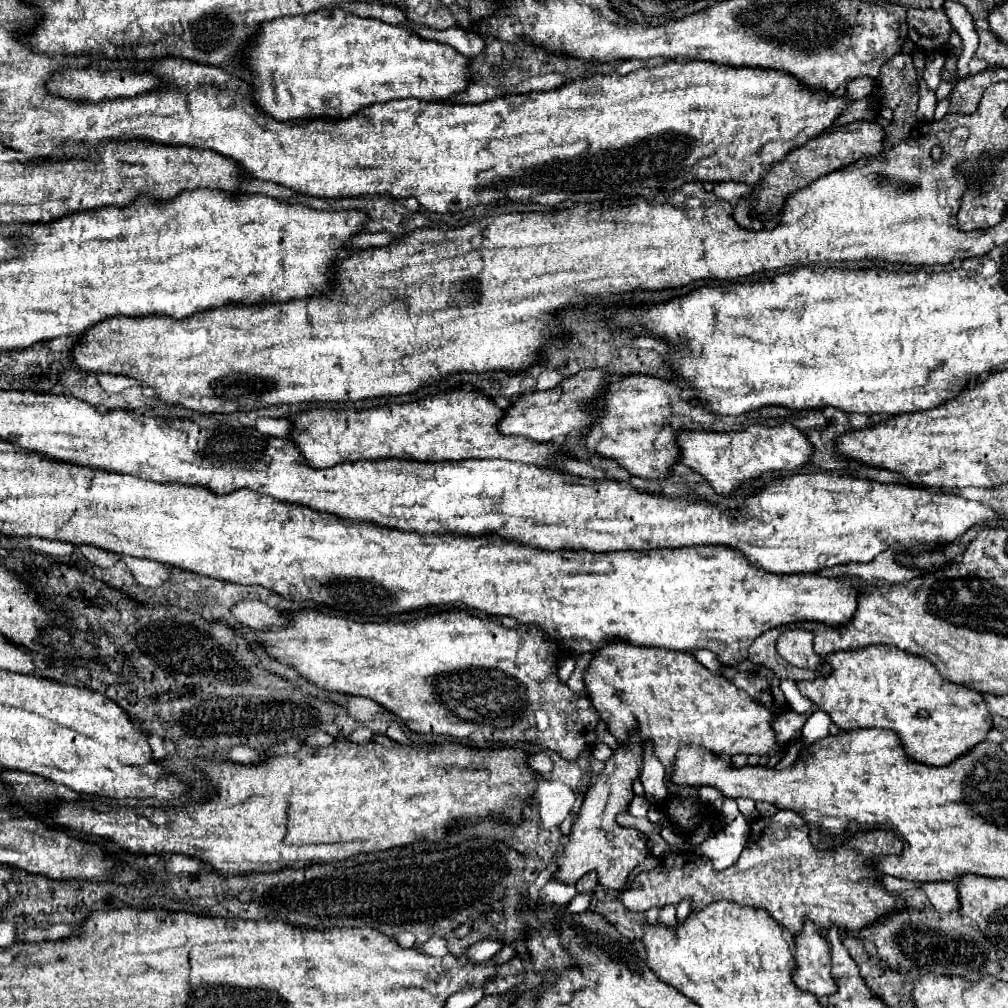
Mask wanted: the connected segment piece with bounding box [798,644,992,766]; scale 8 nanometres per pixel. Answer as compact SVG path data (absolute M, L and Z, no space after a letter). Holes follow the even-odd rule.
M882 644L842 650L826 656L826 664L832 670L822 674L820 656L808 646L802 646L802 658L804 654L806 658L814 658L816 678L812 682L798 682L798 688L816 708L824 710L844 732L856 728L894 730L908 750L908 756L916 762L948 766L980 744L992 730L992 714L986 710L984 696L974 688L942 678L936 666L922 656ZM920 710L924 712L922 718L918 716Z

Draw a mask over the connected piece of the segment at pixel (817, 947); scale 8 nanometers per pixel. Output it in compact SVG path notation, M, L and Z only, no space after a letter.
M806 920L804 930L796 936L796 986L804 992L812 992L816 998L828 998L836 992L836 980L830 972L830 944L816 926Z

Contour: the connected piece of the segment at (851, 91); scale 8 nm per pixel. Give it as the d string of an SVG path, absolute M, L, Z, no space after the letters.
M862 76L862 78L852 80L846 88L848 88L848 90L846 90L846 96L848 96L852 102L856 102L856 100L862 100L864 96L868 96L868 94L872 92L874 84L872 84L872 80L868 80L866 76Z

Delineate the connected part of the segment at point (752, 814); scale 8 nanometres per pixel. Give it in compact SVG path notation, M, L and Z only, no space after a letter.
M737 798L737 805L745 818L748 818L748 822L760 816L760 814L758 814L758 810L756 810L755 802L749 798Z

